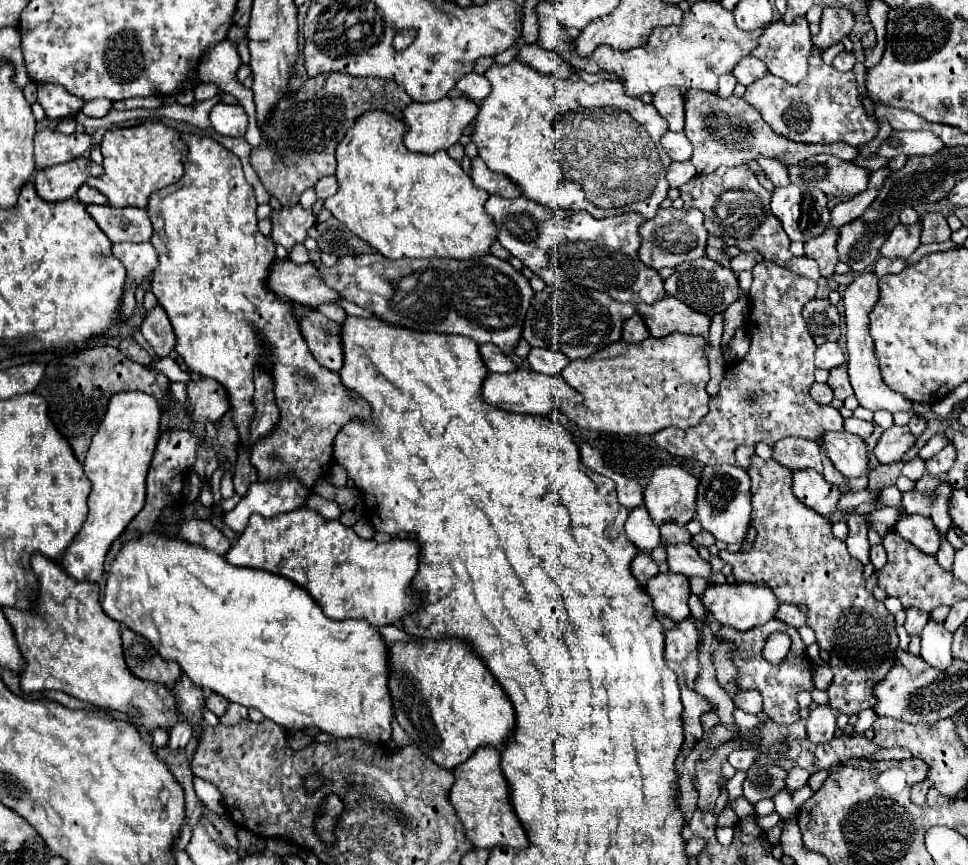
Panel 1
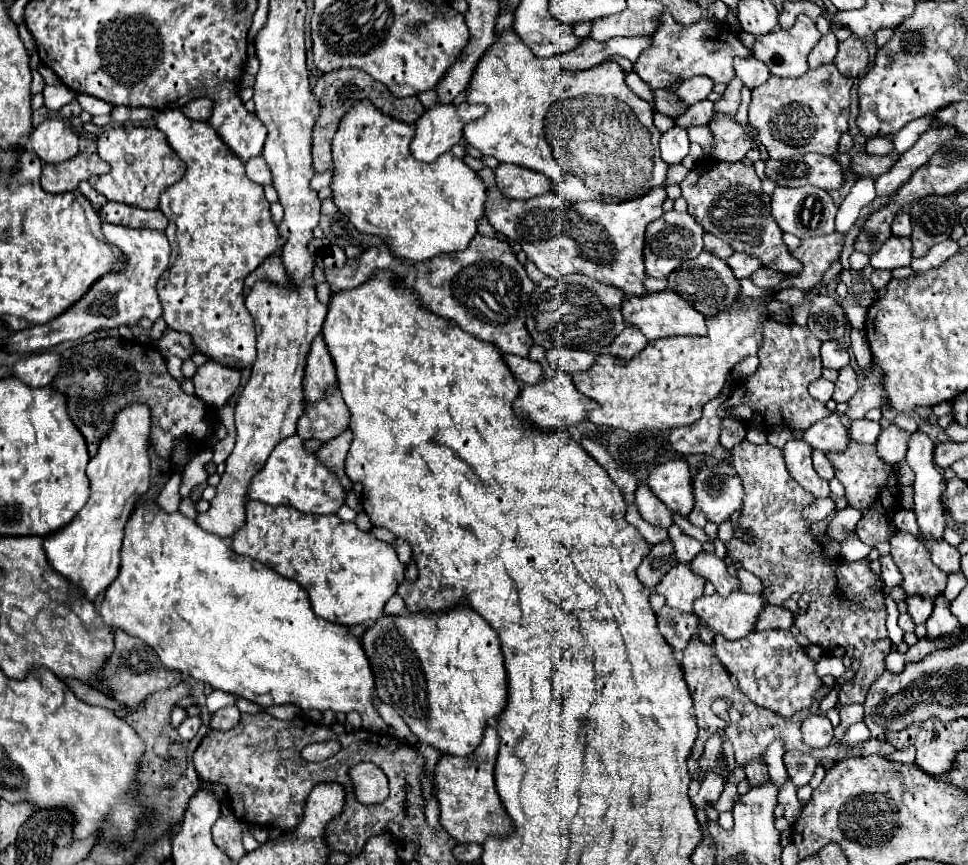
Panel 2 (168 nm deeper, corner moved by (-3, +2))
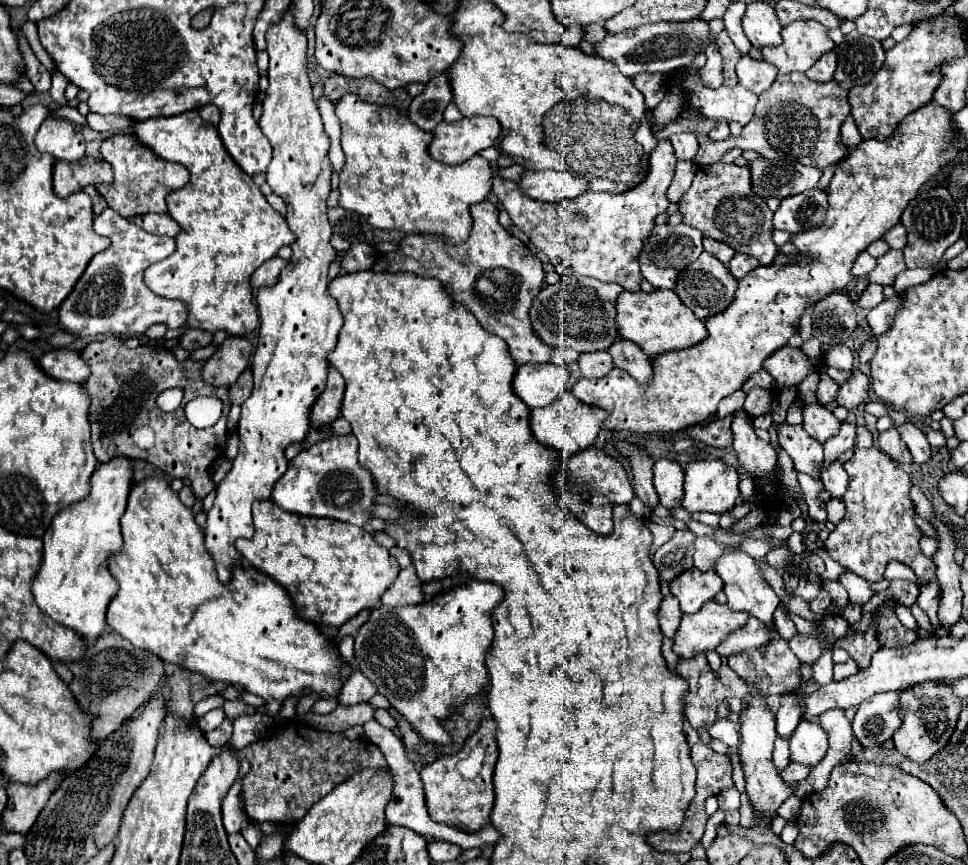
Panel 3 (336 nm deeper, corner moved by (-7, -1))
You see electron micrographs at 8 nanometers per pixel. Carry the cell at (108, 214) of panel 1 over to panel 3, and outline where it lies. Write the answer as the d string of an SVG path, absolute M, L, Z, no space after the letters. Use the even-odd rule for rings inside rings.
M144 214L138 218L132 218L132 222L136 222L140 228L144 228L150 234L174 238L180 232L178 222L170 214Z

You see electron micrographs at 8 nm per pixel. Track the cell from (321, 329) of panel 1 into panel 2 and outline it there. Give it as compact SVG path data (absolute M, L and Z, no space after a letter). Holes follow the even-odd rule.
M316 335L312 347L306 355L304 367L304 397L308 401L318 401L324 395L324 389L336 383L336 367L328 353L326 341L322 335Z

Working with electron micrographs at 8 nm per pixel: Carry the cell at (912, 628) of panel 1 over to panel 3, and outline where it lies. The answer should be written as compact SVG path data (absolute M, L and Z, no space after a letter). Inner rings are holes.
M930 580L926 584L920 586L920 598L918 598L918 606L928 614L930 622L934 628L938 628L938 604L940 604L940 596L942 596L942 588L936 580Z

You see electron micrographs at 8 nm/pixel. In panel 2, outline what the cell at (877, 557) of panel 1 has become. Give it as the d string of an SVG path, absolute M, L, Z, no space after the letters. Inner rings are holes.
M882 555L882 557L880 557L880 563L882 563L882 573L880 573L880 575L882 575L886 587L890 589L890 587L894 587L894 585L900 585L902 575L900 575L898 567L894 565L892 555Z

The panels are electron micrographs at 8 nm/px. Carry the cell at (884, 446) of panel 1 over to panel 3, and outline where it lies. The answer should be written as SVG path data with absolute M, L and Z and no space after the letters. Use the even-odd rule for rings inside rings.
M886 430L878 434L878 448L890 456L896 464L910 464L912 462L912 454L910 450L904 446L904 442L900 440L900 434L896 430Z

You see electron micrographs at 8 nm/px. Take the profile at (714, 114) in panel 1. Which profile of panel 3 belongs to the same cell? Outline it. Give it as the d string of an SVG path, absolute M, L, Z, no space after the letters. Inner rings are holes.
M848 116L848 118L842 122L842 140L846 142L848 148L856 148L856 146L864 140L862 134L858 132L858 128L856 128L856 122L854 122L852 116Z

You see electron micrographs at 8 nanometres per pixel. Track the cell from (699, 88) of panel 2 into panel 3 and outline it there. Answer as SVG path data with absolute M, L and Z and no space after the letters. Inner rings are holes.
M710 44L706 48L706 64L702 66L700 74L702 74L702 82L706 82L706 86L710 88L718 88L724 84L724 74L722 74L722 68L724 68L724 60L722 60L722 54L718 52L718 46L716 44Z

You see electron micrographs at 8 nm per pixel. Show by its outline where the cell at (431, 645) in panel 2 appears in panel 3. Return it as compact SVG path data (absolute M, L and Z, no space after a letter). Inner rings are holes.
M468 580L416 606L390 608L382 604L372 610L368 622L354 636L354 652L360 672L378 686L378 692L390 700L392 708L404 714L422 738L442 746L450 744L450 736L442 728L440 720L450 718L468 696L476 696L484 686L488 686L488 670L484 660L494 638L492 610L502 602L502 598L504 590L500 584Z

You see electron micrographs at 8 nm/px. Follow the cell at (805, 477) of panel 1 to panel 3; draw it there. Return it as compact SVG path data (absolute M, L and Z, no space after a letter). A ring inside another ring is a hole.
M788 422L778 426L778 442L794 460L794 468L806 472L814 478L820 478L822 464L822 444L816 438L810 438L802 426L792 426Z

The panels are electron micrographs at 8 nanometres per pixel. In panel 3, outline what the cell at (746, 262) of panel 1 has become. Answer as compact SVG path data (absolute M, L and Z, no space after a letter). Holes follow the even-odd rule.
M736 252L734 258L732 258L730 264L728 264L728 270L732 272L732 276L734 276L736 280L740 280L740 278L744 278L750 270L754 270L756 266L760 266L760 262L758 262L756 258L750 258L748 254Z

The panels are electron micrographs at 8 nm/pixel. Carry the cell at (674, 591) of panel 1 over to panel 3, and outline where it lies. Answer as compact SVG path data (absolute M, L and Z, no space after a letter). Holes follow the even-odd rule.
M690 568L670 582L670 592L680 600L680 610L684 614L698 612L700 606L708 600L714 600L722 588L724 582L714 570L700 572L698 568Z

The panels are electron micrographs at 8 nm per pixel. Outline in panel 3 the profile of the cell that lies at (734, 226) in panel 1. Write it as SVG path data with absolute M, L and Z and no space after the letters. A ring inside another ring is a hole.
M716 162L710 166L700 166L696 170L690 190L678 204L682 222L698 228L706 238L726 242L736 252L754 256L762 266L770 266L778 252L772 242L772 210L766 206L764 198L758 198L750 188L750 172L746 166Z

